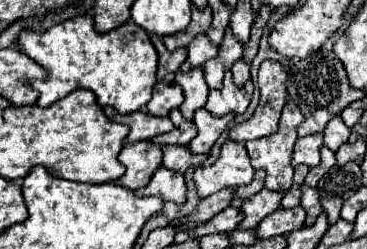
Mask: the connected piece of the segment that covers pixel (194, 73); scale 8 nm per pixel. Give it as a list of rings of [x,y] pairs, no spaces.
[[[196,67],[188,73],[178,71],[176,81],[184,89],[184,103],[180,105],[180,111],[182,111],[184,119],[192,121],[194,111],[198,111],[206,105],[206,99],[208,99],[208,93],[210,93],[210,89],[204,81],[204,73],[202,73],[200,67]]]

